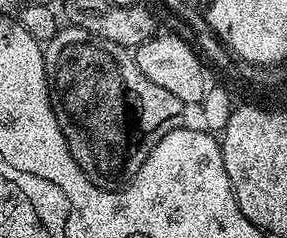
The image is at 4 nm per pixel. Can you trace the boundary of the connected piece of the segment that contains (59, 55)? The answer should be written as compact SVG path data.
M67 26L56 32L52 40L46 41L43 61L47 88L51 92L51 108L77 166L81 166L83 173L99 188L117 192L127 187L129 177L143 165L145 158L151 153L157 133L175 122L170 120L177 119L185 112L181 98L169 94L169 90L157 86L157 82L149 82L149 78L141 74L134 55L128 49L122 48L117 42L94 36L83 28Z

